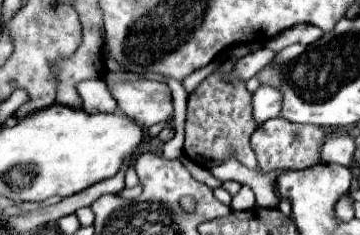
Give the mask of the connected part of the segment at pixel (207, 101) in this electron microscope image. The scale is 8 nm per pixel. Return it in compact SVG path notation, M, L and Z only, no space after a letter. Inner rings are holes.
M225 59L221 69L209 75L205 81L201 81L187 101L183 153L205 169L213 169L215 165L223 163L229 155L237 155L237 159L249 169L257 167L255 153L249 145L249 137L257 127L253 125L251 117L251 93L245 89L245 83L229 85L221 81L221 73L227 73L233 65L235 59Z

